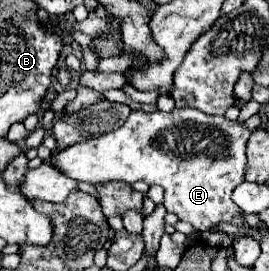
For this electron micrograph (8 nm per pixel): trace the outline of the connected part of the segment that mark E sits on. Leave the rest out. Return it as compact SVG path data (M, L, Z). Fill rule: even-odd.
M173 109L171 113L131 113L117 131L85 143L75 143L57 155L51 155L51 163L65 175L93 185L109 181L145 181L147 185L161 185L165 189L167 211L175 213L181 221L191 223L197 231L211 231L221 223L251 229L243 219L243 211L231 199L233 187L245 181L245 143L249 141L249 131L251 129L247 129L241 121L231 121L223 115L205 115L197 109Z

